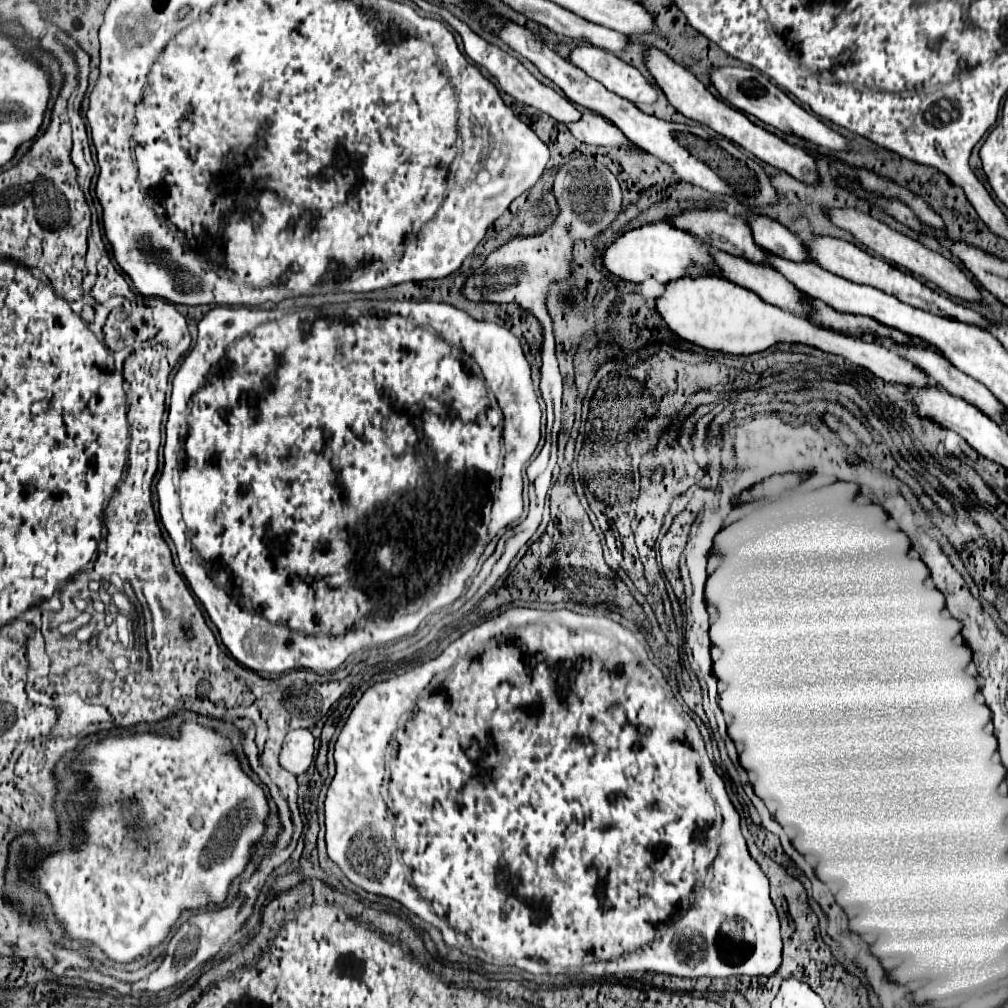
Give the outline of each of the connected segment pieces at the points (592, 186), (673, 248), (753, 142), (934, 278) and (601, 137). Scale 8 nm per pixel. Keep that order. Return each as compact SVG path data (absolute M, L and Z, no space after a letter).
M576 158L564 164L556 176L552 186L554 198L558 202L558 216L552 226L534 236L514 236L498 250L494 250L482 266L470 272L462 286L462 296L470 302L496 302L496 304L518 304L522 310L532 314L538 322L542 322L542 330L546 330L546 322L552 322L548 310L544 306L546 290L554 282L570 280L568 260L570 250L576 240L594 238L596 232L606 230L614 218L622 212L622 192L616 176L596 160Z
M654 222L640 228L634 228L620 238L616 238L604 252L602 252L602 264L604 268L618 276L624 282L642 284L648 278L658 280L660 284L666 284L670 280L678 280L686 276L688 264L694 262L702 268L714 268L712 256L708 254L708 248L702 246L702 242L696 242L692 234L686 234L678 228L672 228L666 222Z
M646 48L644 50L644 64L646 64L646 70L652 74L654 82L662 88L662 92L666 94L668 102L680 112L684 114L686 118L694 120L694 122L700 122L708 128L712 128L714 132L718 132L720 136L732 140L734 144L742 146L744 150L748 150L750 154L754 154L758 160L778 168L778 170L784 170L786 174L790 174L792 178L804 182L804 184L816 184L818 180L818 168L816 168L816 162L810 154L806 154L804 150L796 148L796 146L790 146L788 142L784 142L782 138L778 138L776 134L752 124L746 114L738 112L736 108L728 106L724 100L718 100L716 96L712 96L706 86L692 74L688 72L686 68L682 68L680 64L676 64L672 58L668 58L662 50L658 48Z
M832 208L832 210L828 210L828 218L830 218L830 222L832 222L836 228L840 228L840 230L852 234L852 238L854 238L858 244L862 244L862 246L874 250L876 254L880 254L882 258L894 262L896 266L906 268L910 274L916 274L916 276L920 276L920 278L924 278L924 280L928 280L928 282L934 282L934 284L936 284L942 292L946 292L948 296L958 298L958 300L962 300L962 302L970 302L970 304L972 304L972 302L982 304L982 294L980 294L978 286L974 284L974 280L968 278L968 276L960 270L958 264L954 264L952 260L944 258L942 254L938 254L938 252L934 252L934 250L924 248L918 240L912 240L912 238L908 238L908 236L904 236L904 234L892 230L892 228L886 226L884 222L880 222L880 220L876 220L876 218L872 218L872 216L864 214L864 212L860 212L860 210L854 210L854 208Z
M594 112L582 114L578 122L570 122L568 130L572 132L574 138L578 138L584 144L594 144L594 146L628 146L628 138L614 126L610 124L604 116L598 116Z

